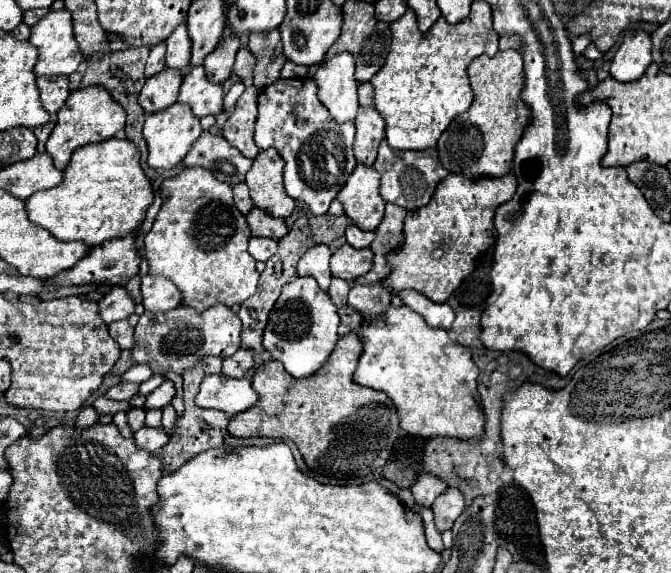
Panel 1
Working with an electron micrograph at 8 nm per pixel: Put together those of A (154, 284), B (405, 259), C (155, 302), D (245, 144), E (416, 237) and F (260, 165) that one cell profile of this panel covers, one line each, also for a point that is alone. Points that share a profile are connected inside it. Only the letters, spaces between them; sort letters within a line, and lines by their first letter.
A C
B E
D
F

